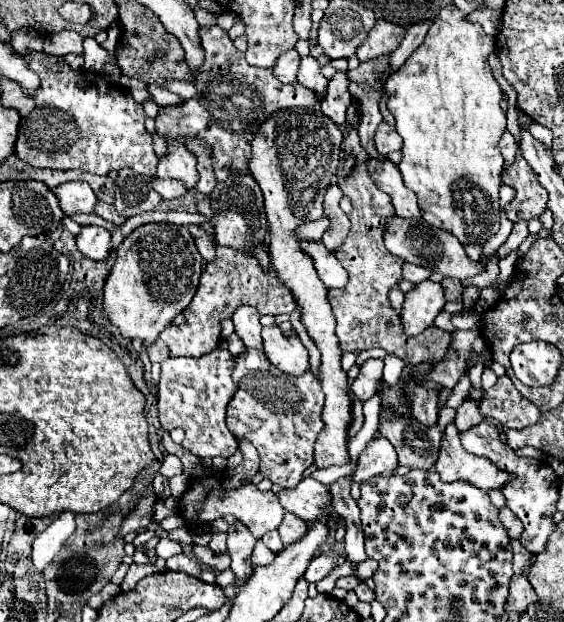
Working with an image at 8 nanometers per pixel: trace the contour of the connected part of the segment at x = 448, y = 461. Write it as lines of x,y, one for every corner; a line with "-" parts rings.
449,423
445,427
435,469
439,471
441,479
445,479
445,481
469,481
469,483
473,483
475,487
479,487
483,491
499,489
515,477
507,471
497,469
485,457
469,455
459,445
459,431
453,423

